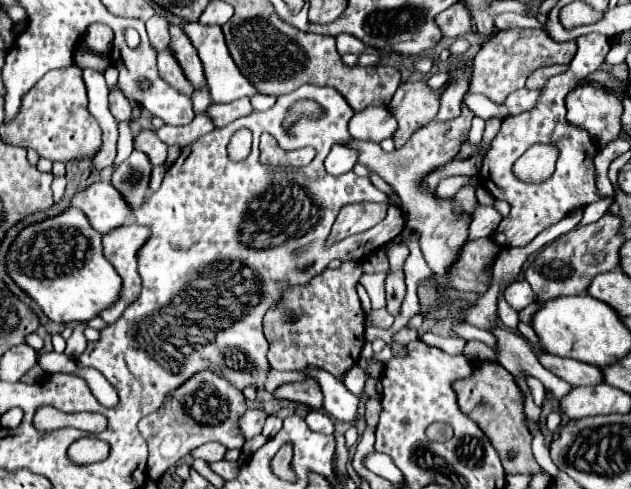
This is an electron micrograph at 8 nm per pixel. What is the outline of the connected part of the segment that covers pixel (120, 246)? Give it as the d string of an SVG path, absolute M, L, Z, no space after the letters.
M137 223L121 225L111 233L103 235L103 255L107 261L111 261L111 265L117 269L117 273L123 279L123 289L117 301L99 313L99 317L105 323L117 321L117 317L121 317L125 307L141 291L141 279L137 273L137 251L147 241L147 237L149 237L149 229Z

